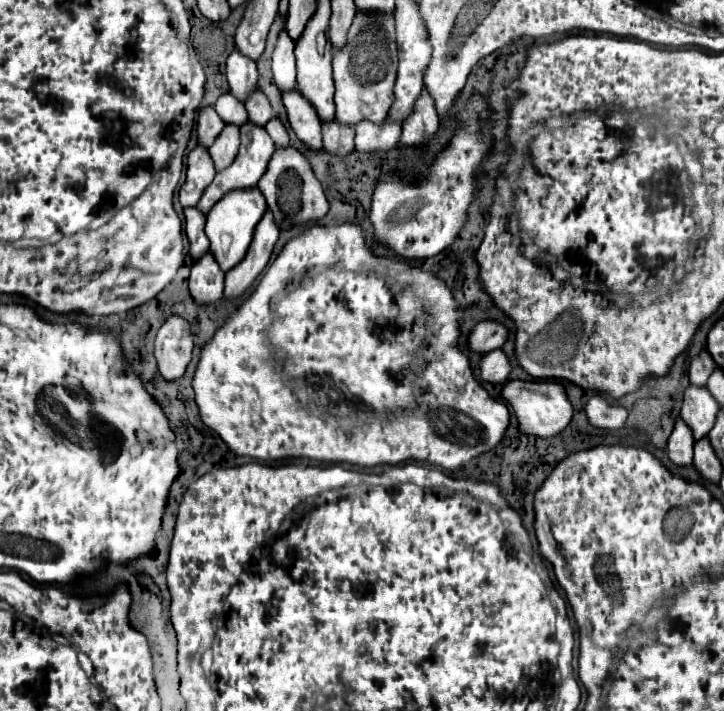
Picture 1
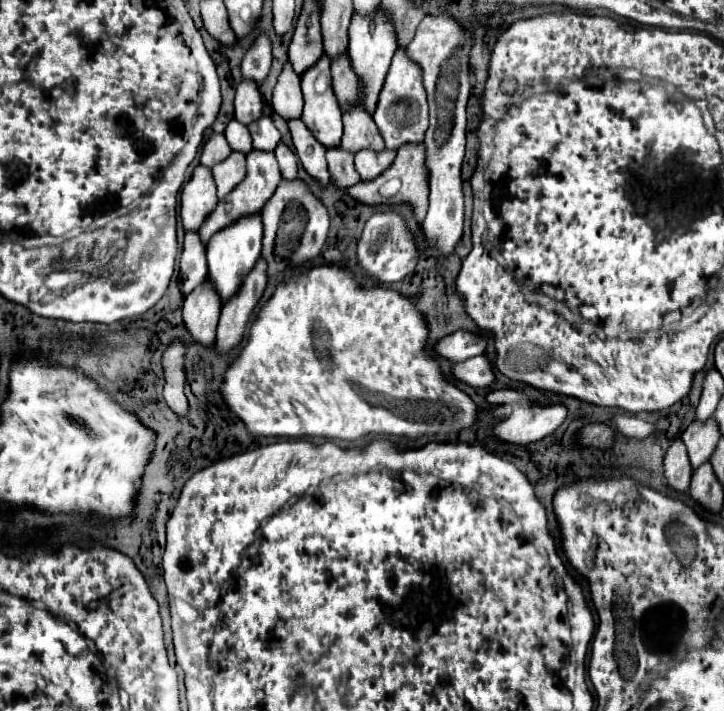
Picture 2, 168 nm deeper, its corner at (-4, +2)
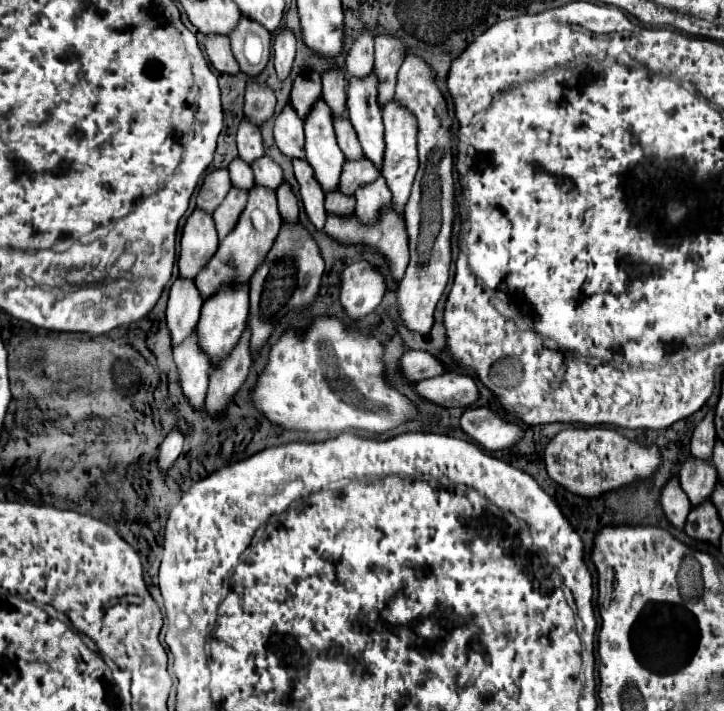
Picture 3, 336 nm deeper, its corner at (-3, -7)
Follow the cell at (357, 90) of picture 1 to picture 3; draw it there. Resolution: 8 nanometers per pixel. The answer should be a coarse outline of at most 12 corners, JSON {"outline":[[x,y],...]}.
{"outline":[[367,157],[347,159],[339,189],[353,195],[359,185],[375,181],[379,169]]}

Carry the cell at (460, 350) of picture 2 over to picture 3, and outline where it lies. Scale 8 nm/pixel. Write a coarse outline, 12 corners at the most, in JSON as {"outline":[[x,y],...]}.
{"outline":[[407,351],[401,371],[409,381],[447,373],[447,365],[427,351]]}

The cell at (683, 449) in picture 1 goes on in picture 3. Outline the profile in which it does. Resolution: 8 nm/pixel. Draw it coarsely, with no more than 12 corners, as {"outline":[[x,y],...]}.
{"outline":[[677,477],[661,489],[661,507],[667,519],[683,529],[691,511],[689,497]]}

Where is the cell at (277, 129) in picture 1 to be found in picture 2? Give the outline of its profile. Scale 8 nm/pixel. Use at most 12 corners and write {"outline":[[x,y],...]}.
{"outline":[[280,142],[276,154],[284,180],[296,178],[294,152]]}

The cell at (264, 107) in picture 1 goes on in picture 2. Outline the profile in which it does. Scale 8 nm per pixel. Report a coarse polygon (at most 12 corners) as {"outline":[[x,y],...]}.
{"outline":[[262,116],[248,128],[254,150],[274,152],[280,134],[272,118]]}

